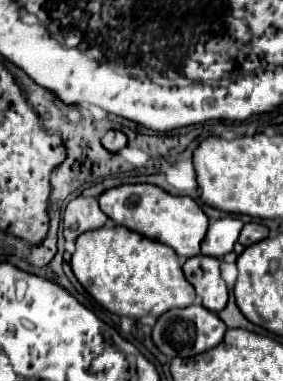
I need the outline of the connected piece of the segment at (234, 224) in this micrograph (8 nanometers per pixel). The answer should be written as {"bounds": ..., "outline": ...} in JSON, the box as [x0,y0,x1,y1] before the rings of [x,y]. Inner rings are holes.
{"bounds":[201,217,243,259],"outline":[[[233,217],[217,219],[215,223],[209,225],[205,241],[201,243],[201,253],[221,259],[225,253],[233,249],[241,227],[243,227],[241,219],[233,219]]]}

